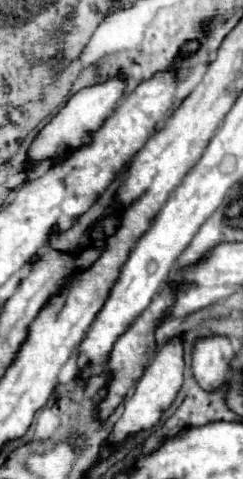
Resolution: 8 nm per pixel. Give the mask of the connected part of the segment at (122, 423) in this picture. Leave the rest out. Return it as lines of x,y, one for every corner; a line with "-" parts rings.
172,339
168,343
164,343
158,353
156,353
156,359
146,367
138,387
136,387
136,393
132,397
126,397
124,399
124,405
122,405
122,415
116,419
114,423
114,431
110,433
110,439
108,443
104,445
104,457
110,453
110,443
114,441
122,441
126,439
128,435
136,433
136,431
142,431
142,429
152,429
160,417
162,417
162,411
166,411
178,389
182,387
182,371
184,371
184,359
182,359
182,341
180,339

